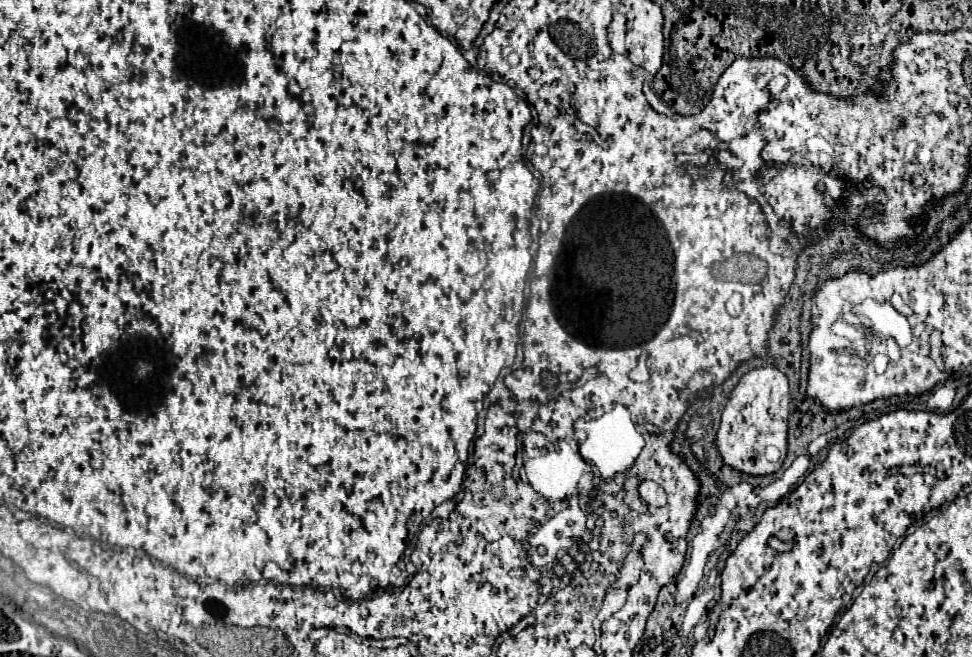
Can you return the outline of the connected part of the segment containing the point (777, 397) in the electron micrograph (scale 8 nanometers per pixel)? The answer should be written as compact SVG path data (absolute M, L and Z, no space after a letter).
M758 366L746 372L734 386L716 432L716 446L722 460L732 470L748 476L766 476L778 472L788 448L788 414L788 378L776 366Z

